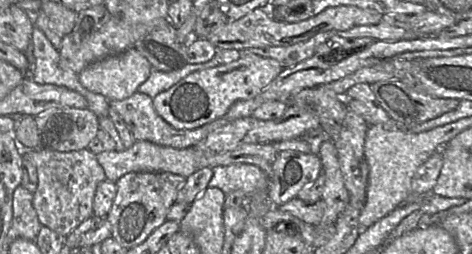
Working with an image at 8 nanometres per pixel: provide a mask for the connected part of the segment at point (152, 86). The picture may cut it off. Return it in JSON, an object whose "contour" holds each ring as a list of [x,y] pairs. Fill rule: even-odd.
{"contour":[[[211,59],[200,64],[185,63],[181,68],[169,72],[152,71],[149,78],[138,87],[137,91],[153,98],[160,92],[170,89],[187,75],[218,65],[220,63],[216,59]]]}

